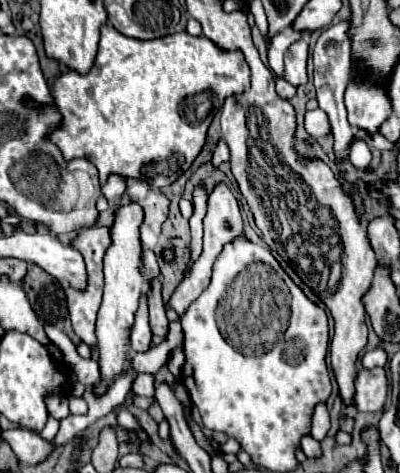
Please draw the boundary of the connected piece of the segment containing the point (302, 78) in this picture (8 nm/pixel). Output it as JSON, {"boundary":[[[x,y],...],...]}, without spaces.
{"boundary":[[[304,39],[294,41],[286,55],[284,55],[284,65],[286,65],[286,73],[284,79],[292,85],[304,85],[308,81],[306,75],[306,59],[308,59],[308,43]]]}

